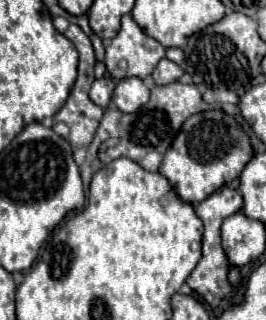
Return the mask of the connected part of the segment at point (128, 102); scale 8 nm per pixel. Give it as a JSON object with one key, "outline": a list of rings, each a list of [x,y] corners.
{"outline":[[[139,77],[121,79],[115,87],[111,101],[117,105],[119,111],[135,113],[139,107],[143,107],[149,101],[149,89],[143,85]]]}

